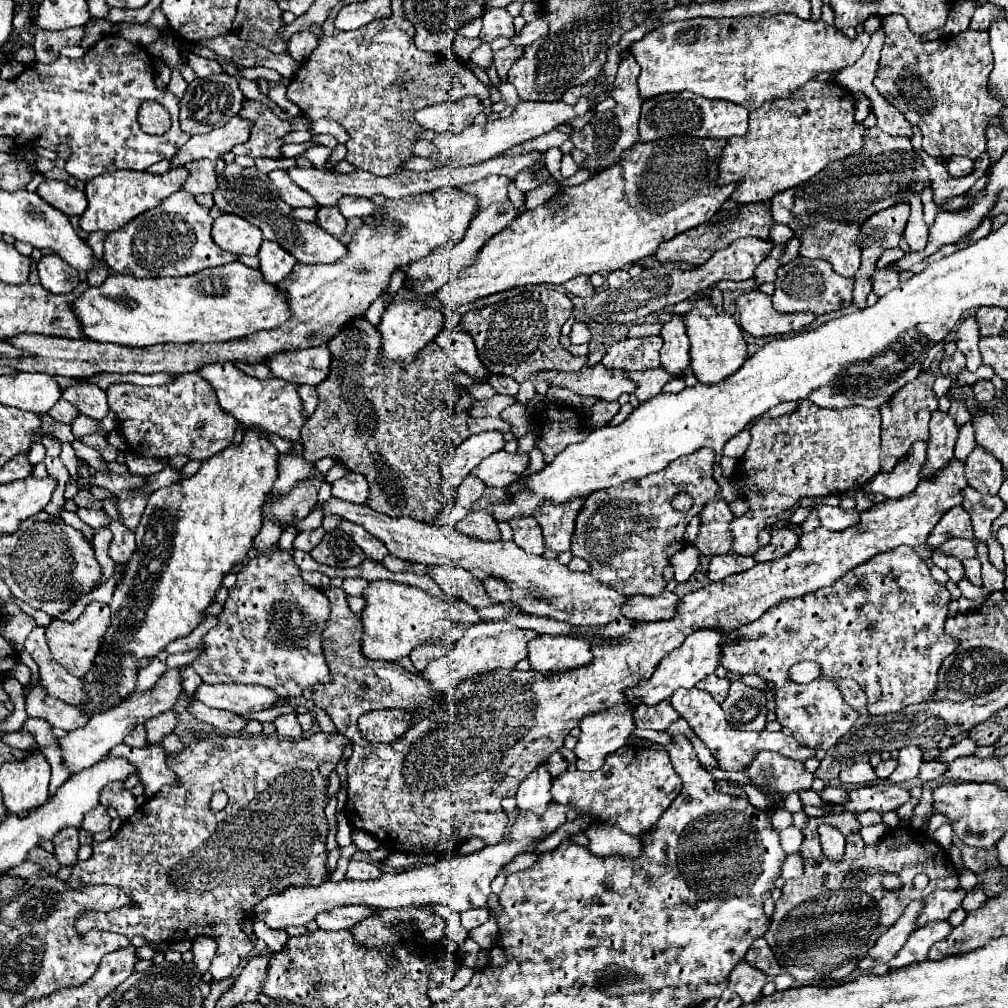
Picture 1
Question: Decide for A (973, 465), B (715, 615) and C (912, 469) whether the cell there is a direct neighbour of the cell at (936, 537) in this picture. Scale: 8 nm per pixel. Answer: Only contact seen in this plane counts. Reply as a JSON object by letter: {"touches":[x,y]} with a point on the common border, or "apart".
{"A":"apart","B":{"touches":[940,519]},"C":"apart"}

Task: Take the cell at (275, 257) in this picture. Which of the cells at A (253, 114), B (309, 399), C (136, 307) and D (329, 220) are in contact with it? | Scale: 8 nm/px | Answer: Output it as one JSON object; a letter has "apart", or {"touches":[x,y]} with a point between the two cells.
{"A":"apart","B":"apart","C":{"touches":[265,279]},"D":"apart"}

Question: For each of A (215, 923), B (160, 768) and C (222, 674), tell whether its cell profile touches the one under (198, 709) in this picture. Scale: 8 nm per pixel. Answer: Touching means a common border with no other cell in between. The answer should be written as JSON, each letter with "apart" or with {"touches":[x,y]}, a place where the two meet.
{"A":{"touches":[229,734]},"B":"apart","C":"apart"}

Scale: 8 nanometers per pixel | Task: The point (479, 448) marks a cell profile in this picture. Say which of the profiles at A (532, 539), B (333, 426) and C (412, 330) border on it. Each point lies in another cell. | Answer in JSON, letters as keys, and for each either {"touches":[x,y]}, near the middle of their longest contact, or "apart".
{"A":"apart","B":{"touches":[440,470]},"C":"apart"}

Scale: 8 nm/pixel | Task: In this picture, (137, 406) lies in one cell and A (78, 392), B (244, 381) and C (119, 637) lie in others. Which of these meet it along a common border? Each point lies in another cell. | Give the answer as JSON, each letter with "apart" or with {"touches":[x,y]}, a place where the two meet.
{"A":{"touches":[107,401]},"B":{"touches":[216,398]},"C":{"touches":[217,453]}}

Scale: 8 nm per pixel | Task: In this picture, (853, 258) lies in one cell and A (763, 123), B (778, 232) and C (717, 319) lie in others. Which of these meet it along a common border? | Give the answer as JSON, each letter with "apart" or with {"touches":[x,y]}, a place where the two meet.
{"A":{"touches":[824,168]},"B":{"touches":[785,225]},"C":"apart"}

